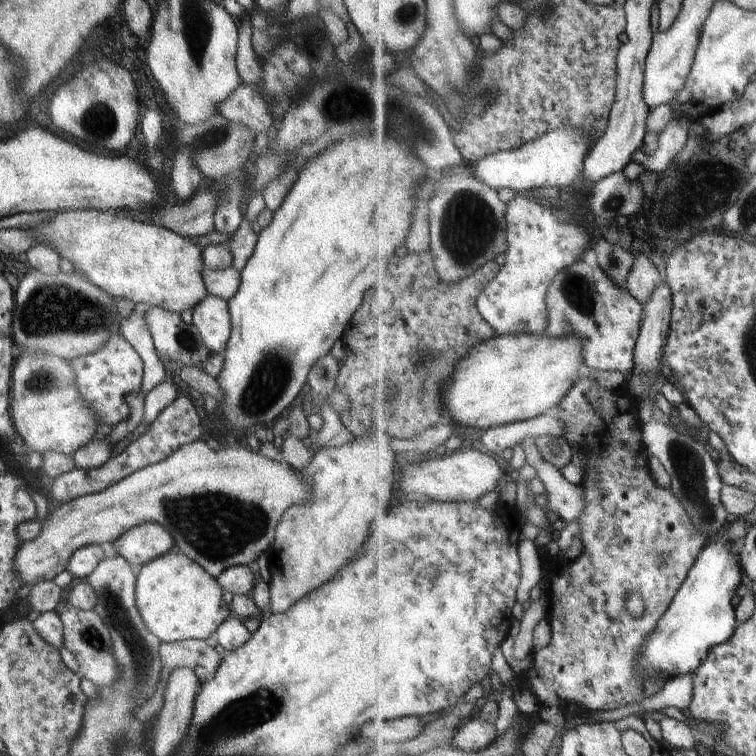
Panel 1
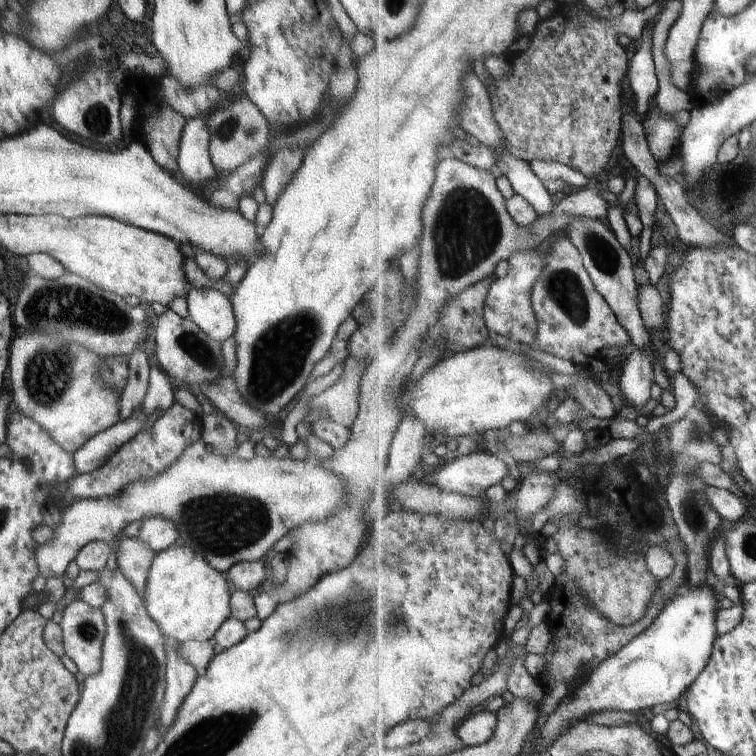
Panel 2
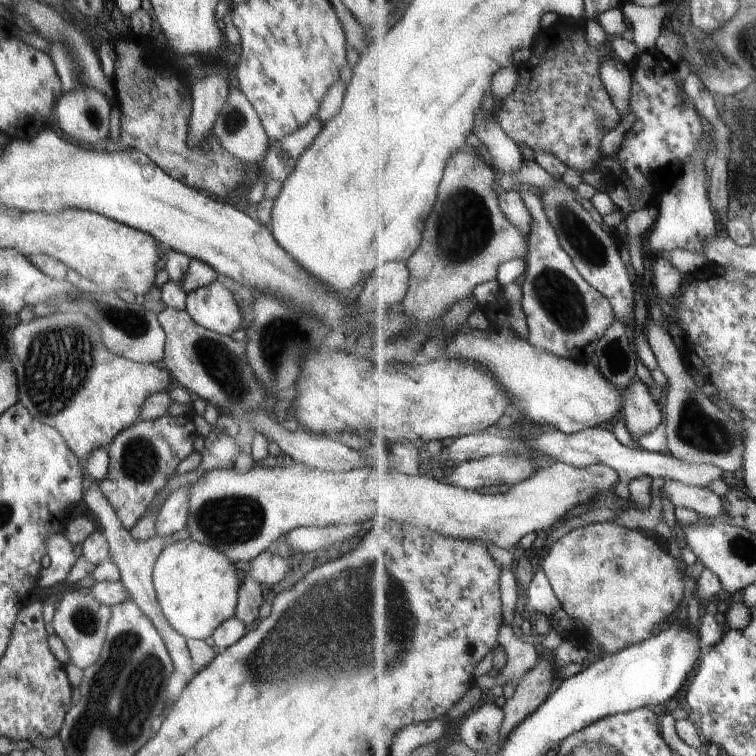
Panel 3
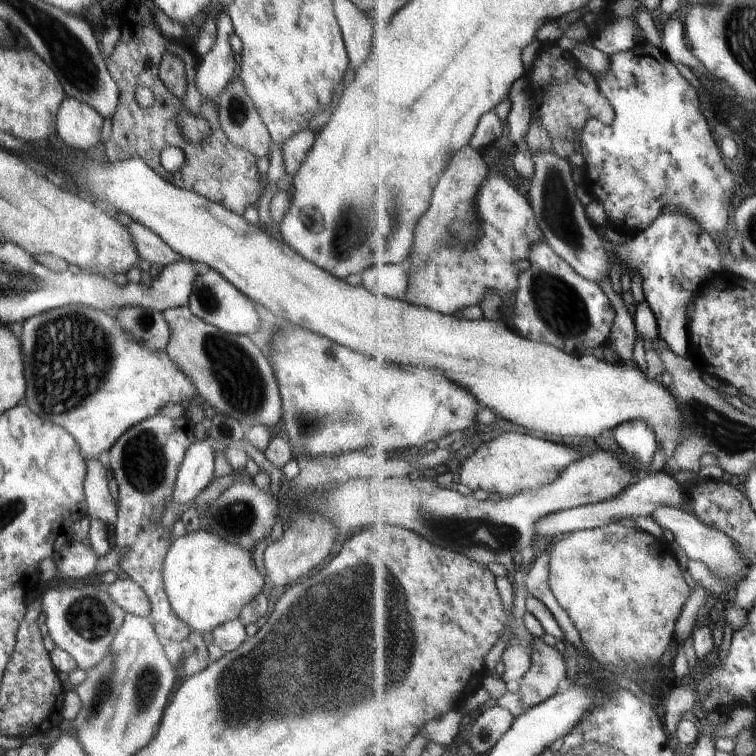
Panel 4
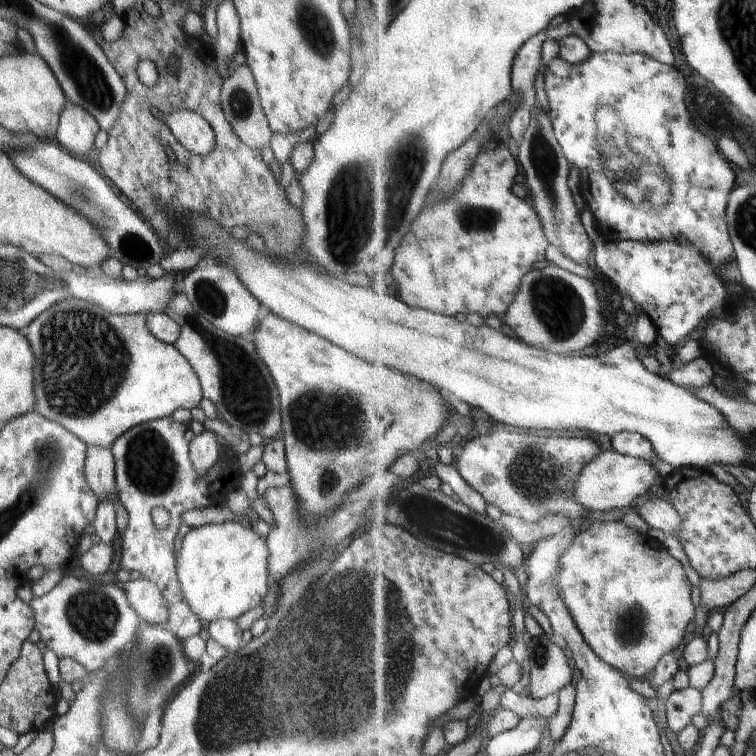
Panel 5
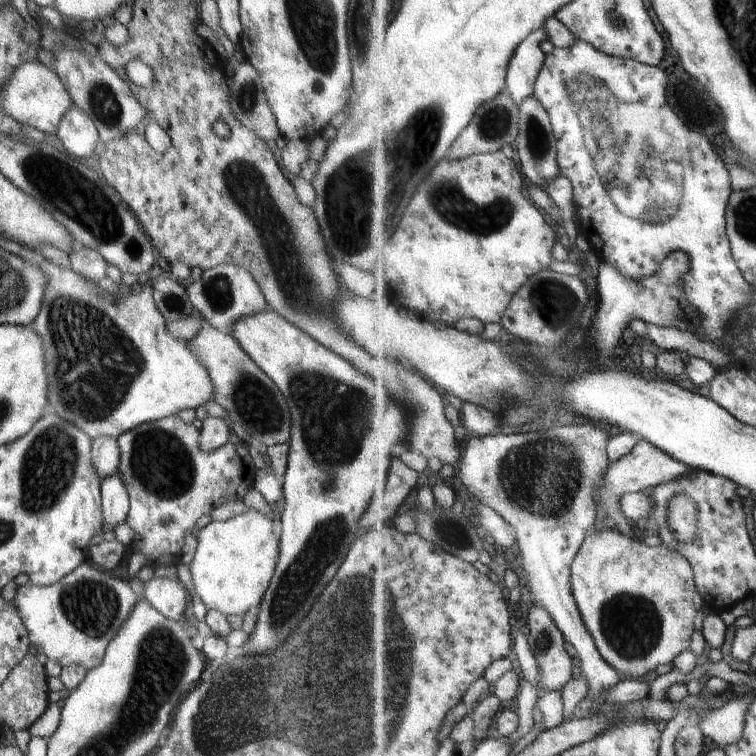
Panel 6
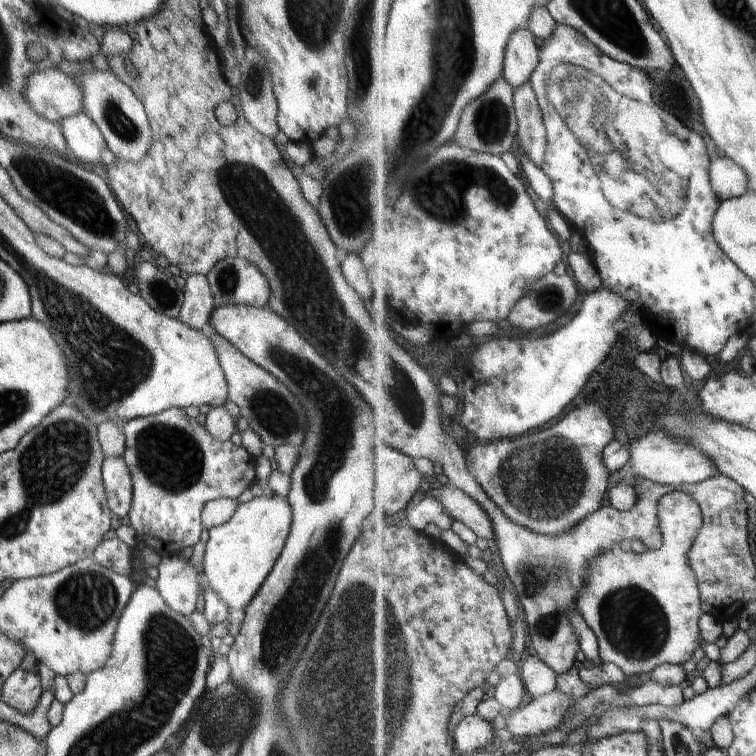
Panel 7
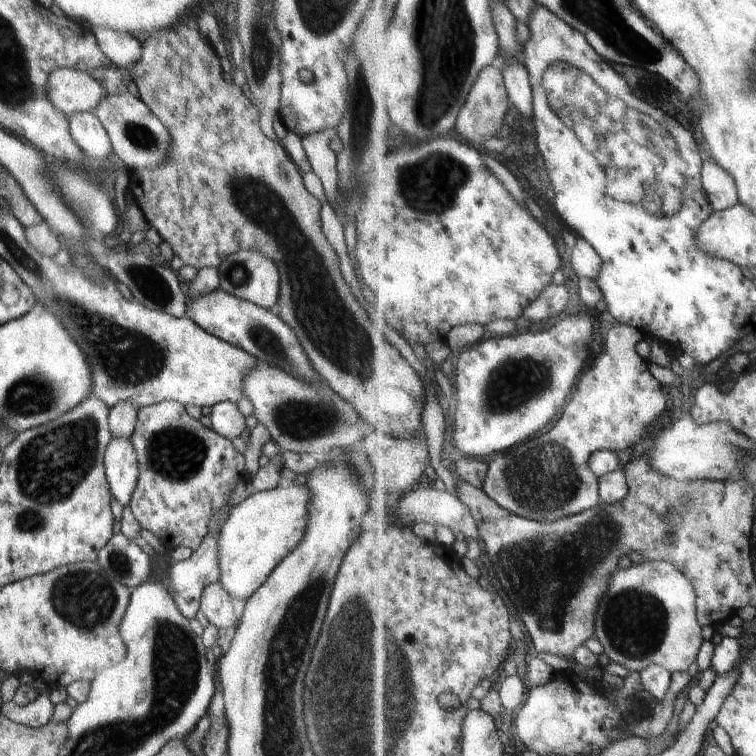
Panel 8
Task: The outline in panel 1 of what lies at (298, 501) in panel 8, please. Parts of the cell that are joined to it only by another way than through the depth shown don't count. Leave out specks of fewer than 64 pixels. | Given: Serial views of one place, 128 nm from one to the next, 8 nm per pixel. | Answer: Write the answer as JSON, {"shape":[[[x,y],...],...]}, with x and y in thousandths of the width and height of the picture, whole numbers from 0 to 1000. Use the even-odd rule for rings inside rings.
{"shape":[[[229,730],[210,735],[188,746],[180,753],[180,804],[190,828],[213,851],[229,851],[239,847],[265,845],[271,848],[280,841],[287,831],[302,819],[304,803],[294,791],[294,778],[290,778],[287,766],[280,765],[265,746],[254,743],[239,730]]]}

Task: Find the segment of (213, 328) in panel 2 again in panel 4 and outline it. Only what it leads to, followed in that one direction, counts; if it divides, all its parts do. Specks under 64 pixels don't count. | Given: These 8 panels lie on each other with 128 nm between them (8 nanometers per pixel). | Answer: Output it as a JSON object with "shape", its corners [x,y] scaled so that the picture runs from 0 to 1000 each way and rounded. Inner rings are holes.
{"shape":[[[269,353],[254,376],[249,406],[257,418],[302,442],[327,443],[340,439],[349,430],[333,401],[290,360]]]}

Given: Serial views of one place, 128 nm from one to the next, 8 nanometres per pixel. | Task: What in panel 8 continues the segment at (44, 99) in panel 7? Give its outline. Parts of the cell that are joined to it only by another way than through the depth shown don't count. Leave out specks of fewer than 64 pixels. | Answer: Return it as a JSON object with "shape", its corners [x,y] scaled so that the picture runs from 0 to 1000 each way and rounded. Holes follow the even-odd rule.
{"shape":[[[82,89],[63,101],[63,132],[87,155],[120,148],[139,127],[140,119],[118,97]]]}

